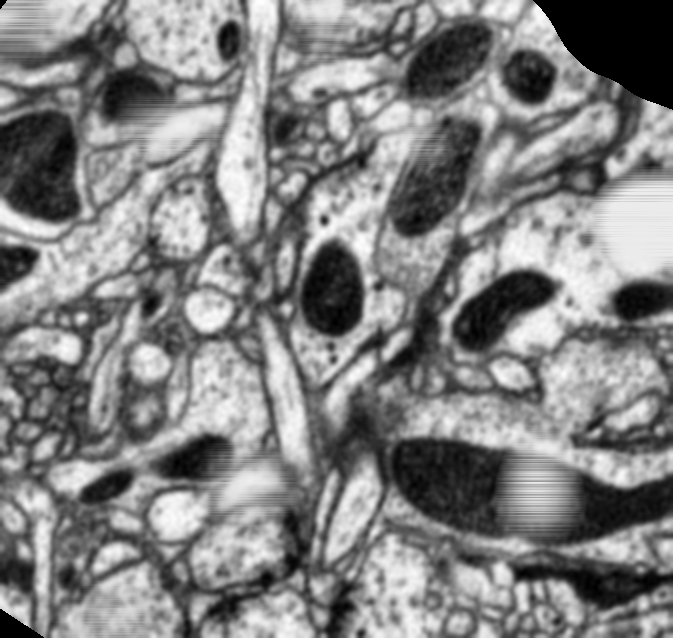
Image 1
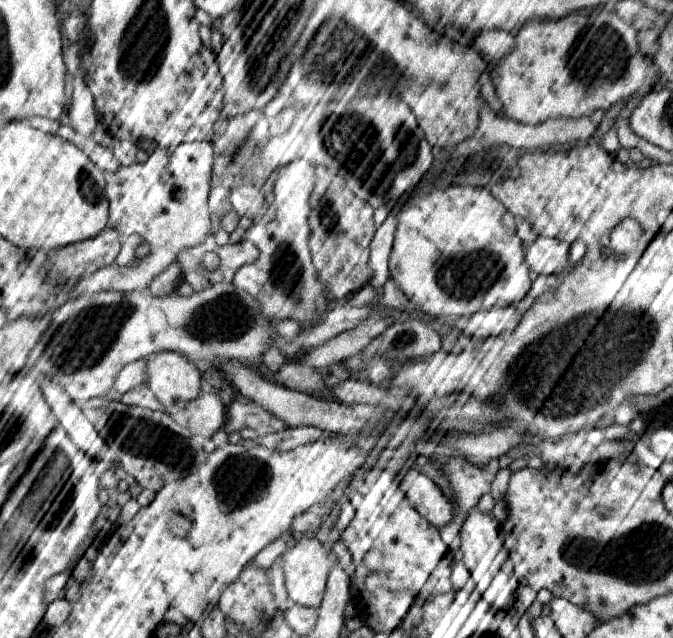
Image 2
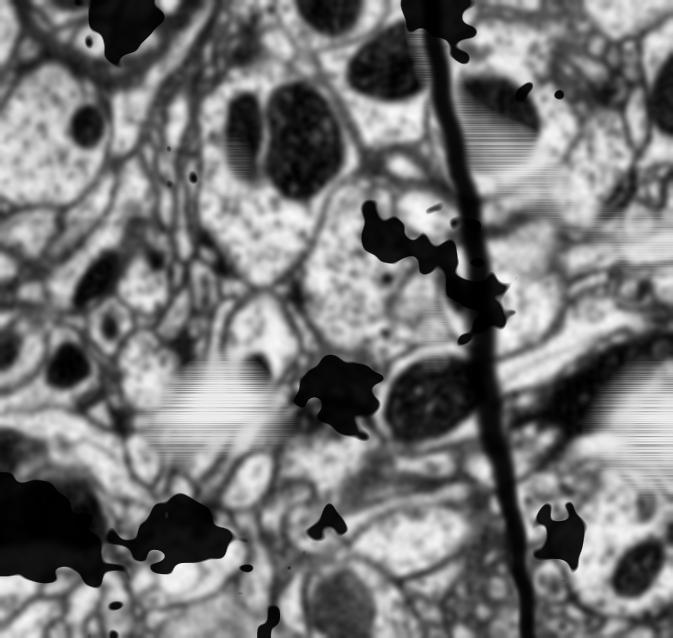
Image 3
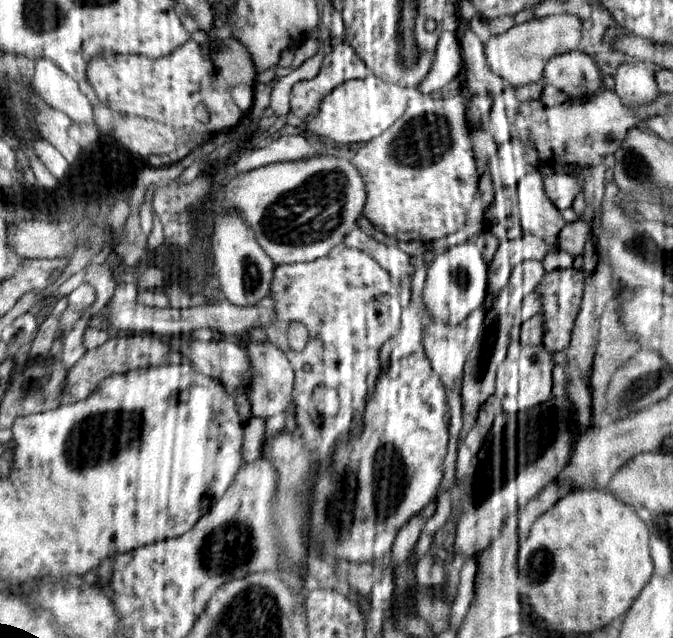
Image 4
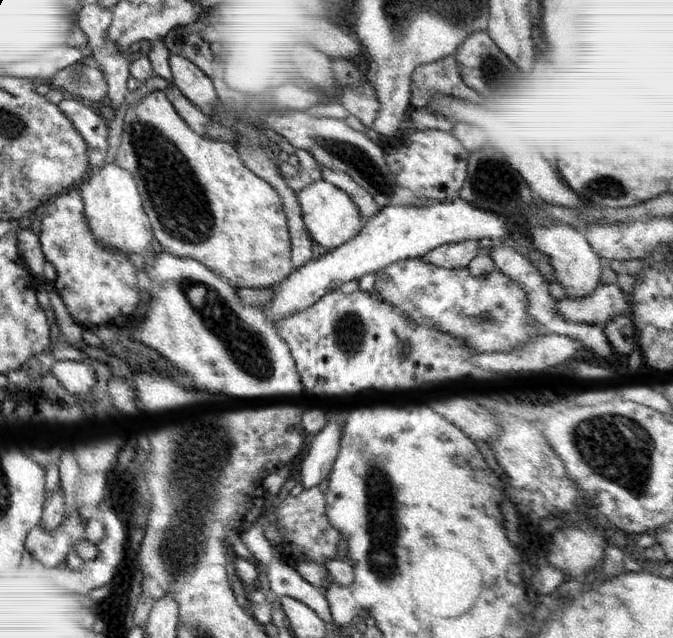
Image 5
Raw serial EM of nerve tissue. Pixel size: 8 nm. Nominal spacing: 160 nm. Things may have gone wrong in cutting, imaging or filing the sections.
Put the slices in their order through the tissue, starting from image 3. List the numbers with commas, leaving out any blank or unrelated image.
3, 4, 5, 1, 2

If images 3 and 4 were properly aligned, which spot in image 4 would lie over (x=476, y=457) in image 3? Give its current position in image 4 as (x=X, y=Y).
(x=270, y=161)

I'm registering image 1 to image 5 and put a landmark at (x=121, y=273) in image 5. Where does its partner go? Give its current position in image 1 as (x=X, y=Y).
(x=254, y=521)

